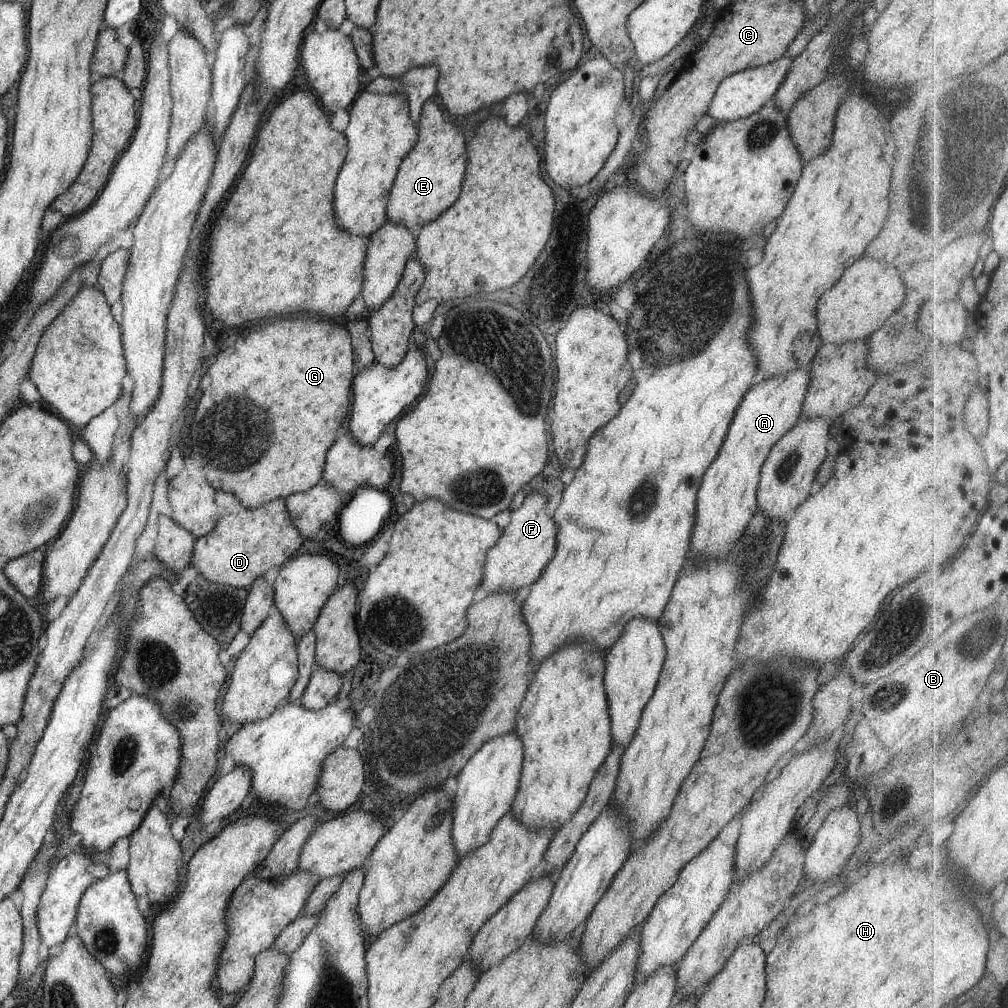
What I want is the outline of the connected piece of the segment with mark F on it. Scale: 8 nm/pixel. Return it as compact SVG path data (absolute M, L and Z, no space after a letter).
M534 490L524 499L517 510L510 512L510 524L501 530L502 536L493 548L488 550L483 572L483 587L490 592L518 592L536 582L544 568L555 556L558 528L552 517L546 513L548 499L544 491Z

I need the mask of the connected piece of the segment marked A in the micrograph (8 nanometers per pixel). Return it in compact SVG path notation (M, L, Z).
M808 367L780 372L778 376L769 377L766 381L752 386L738 404L734 418L732 418L724 443L718 457L704 472L700 489L696 496L695 524L692 528L689 558L702 556L726 556L734 544L742 538L742 530L750 524L754 512L757 510L757 485L760 481L760 470L766 462L770 448L798 424L802 416L803 403L810 384L810 370Z

